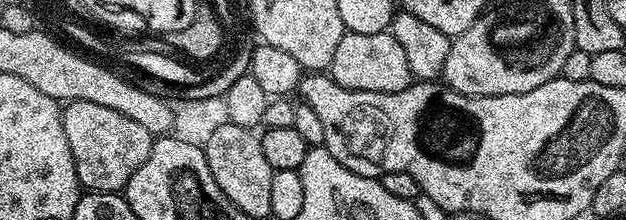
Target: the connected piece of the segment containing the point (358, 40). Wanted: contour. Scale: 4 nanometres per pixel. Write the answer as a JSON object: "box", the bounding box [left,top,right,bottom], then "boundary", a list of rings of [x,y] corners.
{"box":[327,31,415,93],"boundary":[[[387,31],[375,35],[345,32],[343,39],[339,39],[339,47],[331,58],[327,72],[335,79],[335,83],[339,83],[339,87],[355,91],[394,93],[403,91],[415,80],[411,75],[411,67],[407,67],[401,44]]]}

